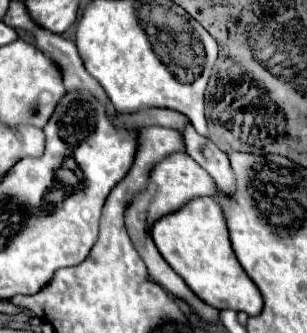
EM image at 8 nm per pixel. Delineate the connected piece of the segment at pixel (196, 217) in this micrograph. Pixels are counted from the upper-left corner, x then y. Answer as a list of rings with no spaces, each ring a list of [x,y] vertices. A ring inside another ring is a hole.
[[[195,198],[179,212],[167,214],[163,216],[163,220],[157,220],[151,232],[161,256],[203,302],[219,310],[247,312],[249,316],[261,314],[263,296],[255,286],[255,282],[249,280],[239,260],[235,258],[229,232],[227,232],[225,214],[217,200]]]

